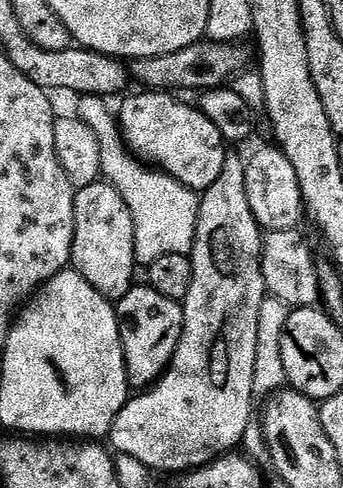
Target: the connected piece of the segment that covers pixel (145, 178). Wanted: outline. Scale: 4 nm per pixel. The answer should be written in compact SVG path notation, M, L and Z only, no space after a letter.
M84 96L79 102L78 117L88 125L98 140L103 181L111 184L118 196L126 200L126 208L130 208L130 216L134 216L134 252L137 263L147 268L151 262L158 260L158 256L191 255L200 211L197 191L183 186L163 170L141 162L132 153L124 143L117 115L108 111L109 103L105 99Z

